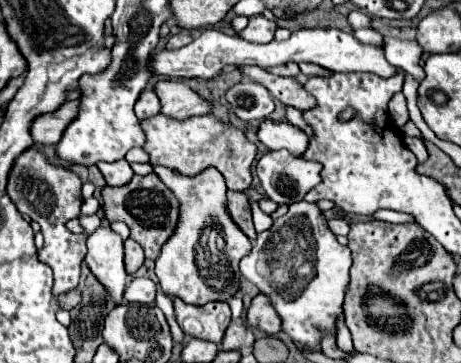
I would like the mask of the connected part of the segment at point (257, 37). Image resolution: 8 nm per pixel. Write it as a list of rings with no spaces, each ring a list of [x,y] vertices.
[[[253,16],[253,18],[249,18],[249,26],[247,26],[243,32],[235,34],[235,36],[245,38],[247,42],[267,44],[267,42],[273,40],[275,28],[277,28],[277,24],[271,22],[271,20],[267,20],[265,16]]]

